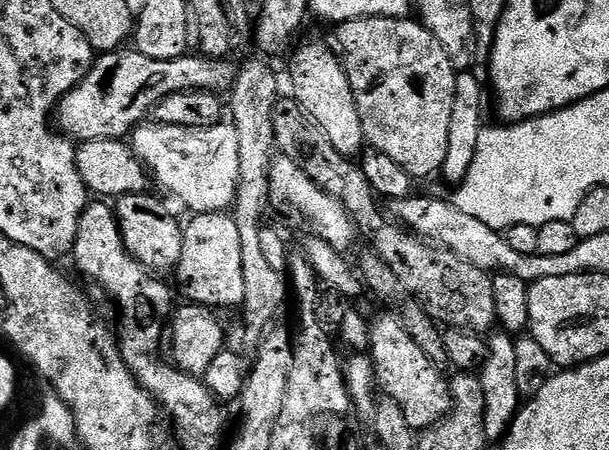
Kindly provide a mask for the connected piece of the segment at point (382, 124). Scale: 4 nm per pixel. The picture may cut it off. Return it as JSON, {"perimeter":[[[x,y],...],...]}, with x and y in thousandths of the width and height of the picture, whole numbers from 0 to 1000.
{"perimeter":[[[598,36],[581,44],[562,44],[552,62],[550,107],[583,209],[601,322],[637,342],[680,396],[711,389],[716,393],[734,351],[741,236],[747,236],[747,182],[754,173],[752,153],[745,151],[721,84],[703,71],[696,53],[663,36]]]}

